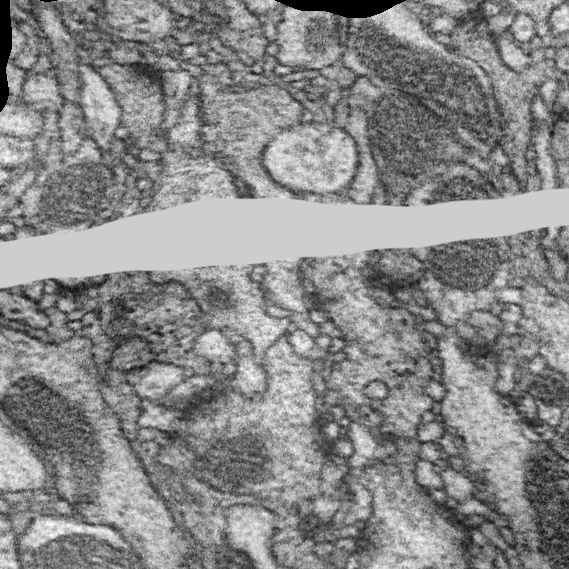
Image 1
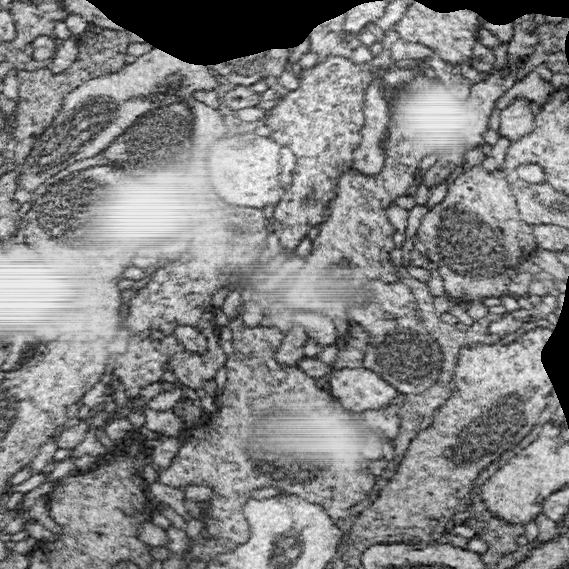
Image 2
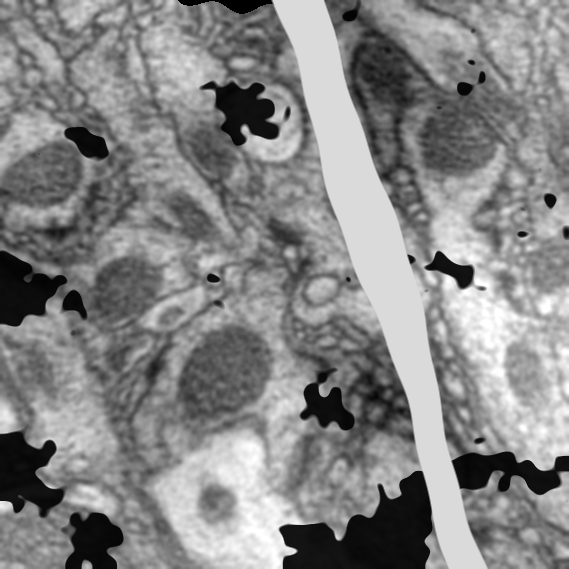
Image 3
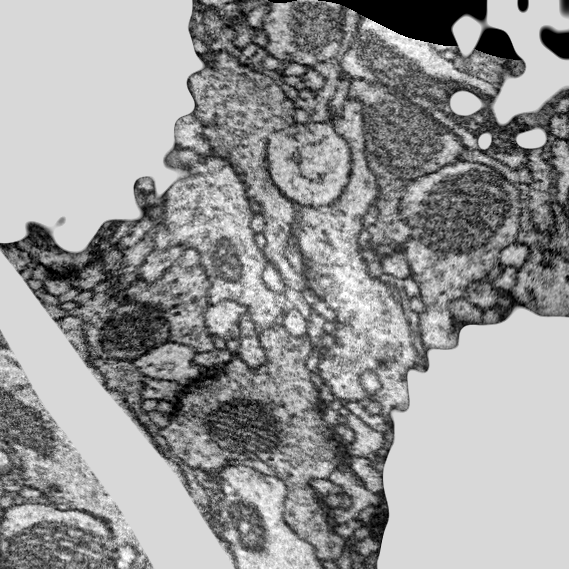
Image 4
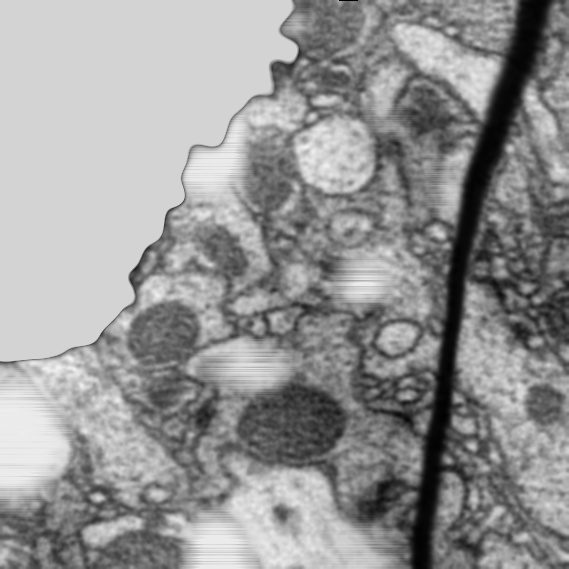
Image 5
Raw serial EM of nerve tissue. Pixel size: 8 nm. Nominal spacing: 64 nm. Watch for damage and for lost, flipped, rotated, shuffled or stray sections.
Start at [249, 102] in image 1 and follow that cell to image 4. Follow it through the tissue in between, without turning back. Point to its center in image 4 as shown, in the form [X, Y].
[239, 107]

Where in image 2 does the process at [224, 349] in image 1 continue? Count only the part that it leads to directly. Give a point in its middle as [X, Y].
[322, 330]

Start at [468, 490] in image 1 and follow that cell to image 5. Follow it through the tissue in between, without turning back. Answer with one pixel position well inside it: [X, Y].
[467, 425]

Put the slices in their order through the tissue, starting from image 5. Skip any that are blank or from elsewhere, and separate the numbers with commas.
5, 3, 2, 4, 1

